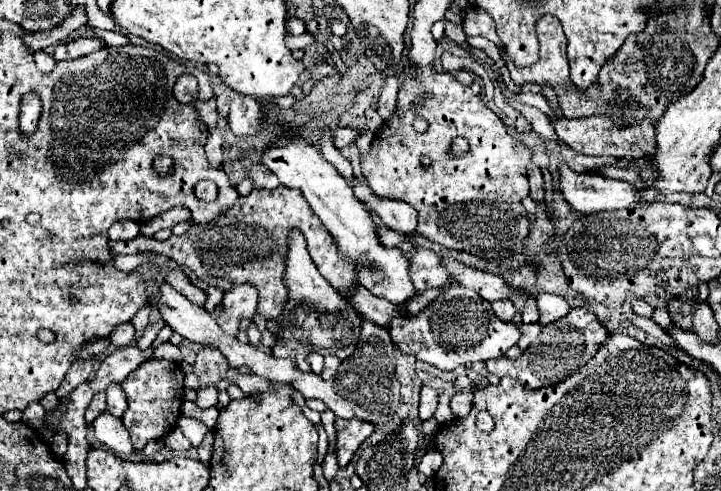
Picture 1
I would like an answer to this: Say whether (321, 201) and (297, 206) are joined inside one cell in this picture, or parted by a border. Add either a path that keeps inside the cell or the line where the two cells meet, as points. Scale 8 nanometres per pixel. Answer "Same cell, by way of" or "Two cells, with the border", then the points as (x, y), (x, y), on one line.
Two cells, with the border (280, 184), (302, 191), (302, 196), (305, 197), (307, 203), (311, 206), (313, 213), (325, 225), (330, 236), (333, 236), (341, 252)

